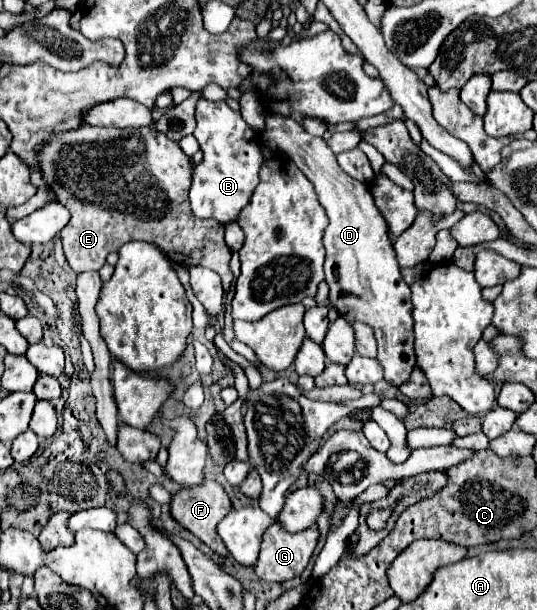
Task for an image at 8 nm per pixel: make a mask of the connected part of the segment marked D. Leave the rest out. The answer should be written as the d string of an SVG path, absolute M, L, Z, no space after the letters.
M267 112L261 140L273 152L287 156L315 186L315 192L329 218L329 226L325 228L323 236L323 246L327 250L325 282L331 288L329 300L349 322L363 322L375 330L379 346L377 360L385 370L385 380L397 388L409 380L409 374L415 366L411 290L401 276L393 240L387 234L387 224L381 212L371 200L369 186L345 174L327 142L311 136L293 118Z

